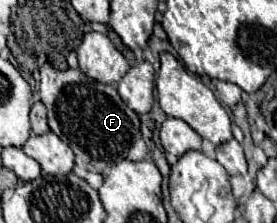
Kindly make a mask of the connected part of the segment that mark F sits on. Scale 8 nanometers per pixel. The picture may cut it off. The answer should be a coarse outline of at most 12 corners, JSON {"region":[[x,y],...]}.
{"region":[[81,69],[39,73],[49,127],[79,167],[127,159],[139,117]]}

